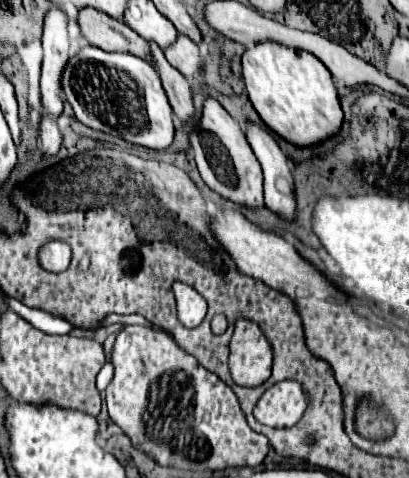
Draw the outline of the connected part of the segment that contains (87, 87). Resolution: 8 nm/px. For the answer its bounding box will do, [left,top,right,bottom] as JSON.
[62,46,172,150]

